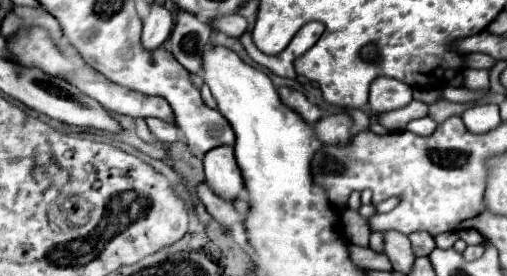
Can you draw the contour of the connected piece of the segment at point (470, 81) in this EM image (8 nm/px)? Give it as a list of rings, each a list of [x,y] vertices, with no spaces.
[[[464,69],[464,87],[486,89],[490,85],[490,69]]]

